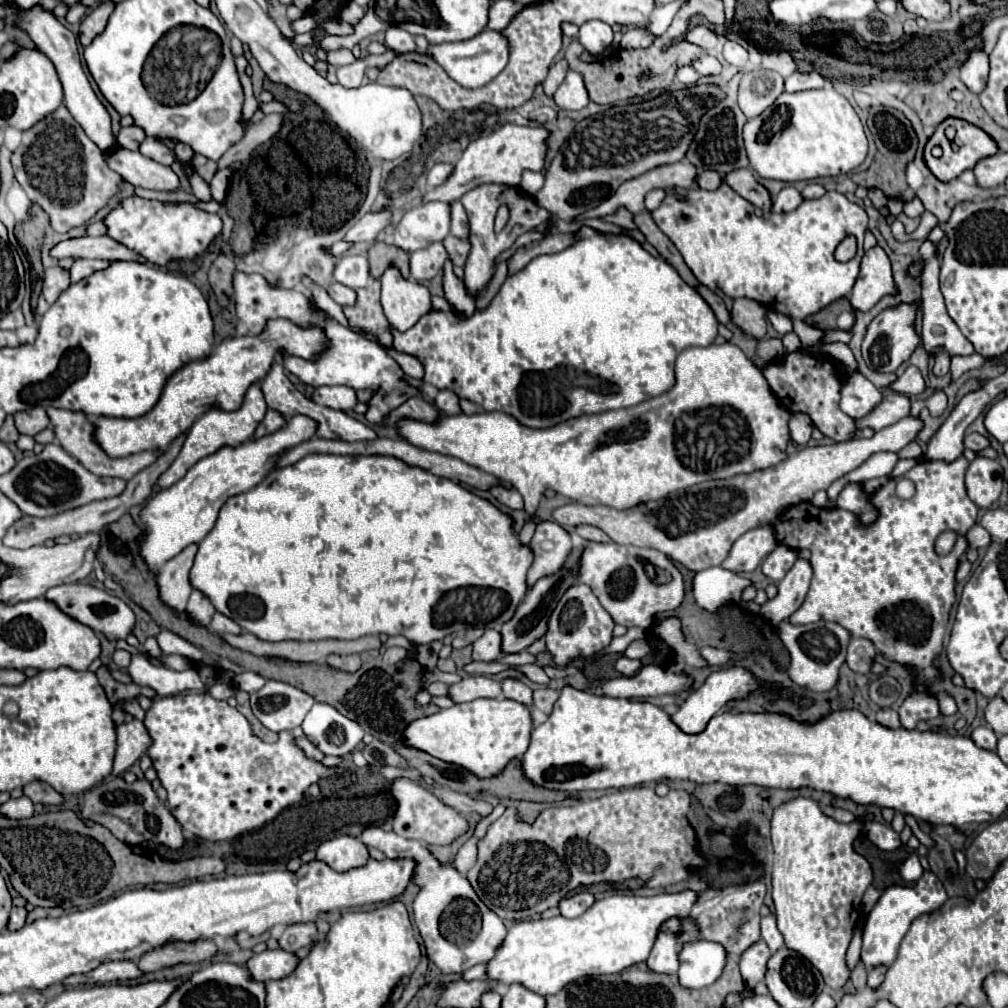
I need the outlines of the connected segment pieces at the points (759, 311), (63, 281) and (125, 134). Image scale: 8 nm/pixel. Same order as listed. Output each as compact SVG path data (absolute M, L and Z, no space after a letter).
M735 299L731 309L733 323L753 339L763 339L767 333L767 321L765 321L765 307L753 299Z
M51 267L45 271L45 281L43 281L43 297L51 305L55 299L71 285L69 281L69 271L61 267Z
M131 125L131 127L123 127L123 129L121 129L117 141L119 141L121 147L131 149L131 151L137 151L137 149L139 149L139 143L141 143L145 137L147 137L147 135L145 135L145 131L143 131L141 127Z

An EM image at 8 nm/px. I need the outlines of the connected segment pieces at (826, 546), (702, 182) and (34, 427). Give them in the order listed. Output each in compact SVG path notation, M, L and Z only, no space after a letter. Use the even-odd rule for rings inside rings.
M961 455L959 459L947 461L919 461L903 477L911 479L917 487L915 495L907 501L895 495L895 479L889 479L871 497L871 505L877 509L877 519L873 523L859 523L857 515L843 509L822 509L811 503L799 503L781 513L775 521L777 541L791 549L807 547L811 551L813 579L801 607L789 617L791 625L807 625L817 621L835 621L843 625L853 637L865 637L875 643L877 651L889 661L907 663L921 677L937 677L933 661L943 647L943 635L949 621L949 609L955 603L955 571L959 557L967 549L965 533L977 521L977 505L969 499L965 491L965 471L969 461ZM943 531L957 531L957 543L953 551L939 557L933 551L933 543Z
M701 171L701 173L697 173L695 181L701 189L717 189L723 183L721 175L715 173L715 171Z
M31 407L27 411L15 413L15 425L17 431L23 435L37 435L49 425L49 417L43 407Z

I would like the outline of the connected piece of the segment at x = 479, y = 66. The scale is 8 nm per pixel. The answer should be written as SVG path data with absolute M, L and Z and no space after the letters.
M485 29L473 39L467 39L463 43L437 43L437 45L429 43L427 55L435 59L447 71L451 79L471 89L471 87L487 85L491 79L495 79L505 69L507 59L509 59L509 45L507 45L507 39L499 31Z

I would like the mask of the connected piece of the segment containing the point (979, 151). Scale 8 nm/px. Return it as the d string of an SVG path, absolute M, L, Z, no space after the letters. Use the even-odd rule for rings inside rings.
M951 117L951 119L945 119L945 121L937 127L937 131L933 133L933 137L929 139L929 143L927 143L927 147L925 147L925 163L927 163L927 167L931 169L931 173L933 173L939 181L951 181L951 179L959 177L965 169L973 169L979 159L991 157L991 155L995 155L997 151L999 151L999 149L997 149L997 143L995 143L993 137L989 137L983 129L971 125L971 123L963 121L963 119L953 119L953 117ZM949 125L953 125L953 127L957 129L957 135L955 135L951 141L945 137L945 129L947 129ZM935 145L939 145L939 147L943 149L943 155L941 155L941 157L933 157L933 155L931 155L931 149L933 149Z

